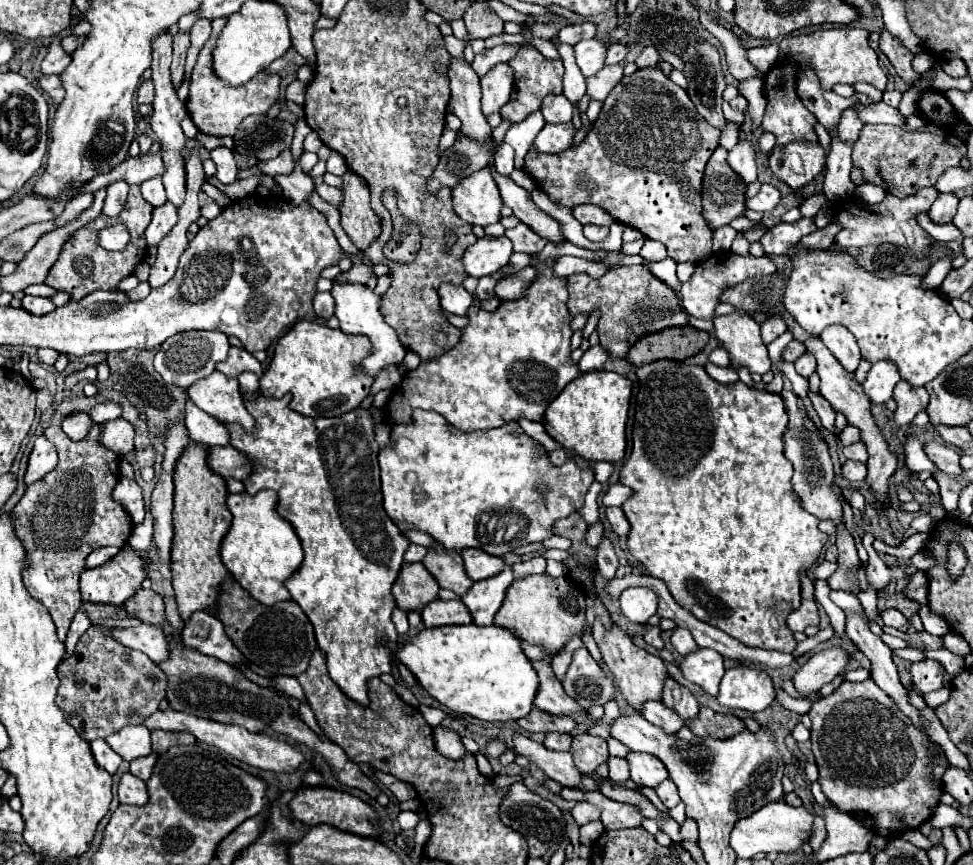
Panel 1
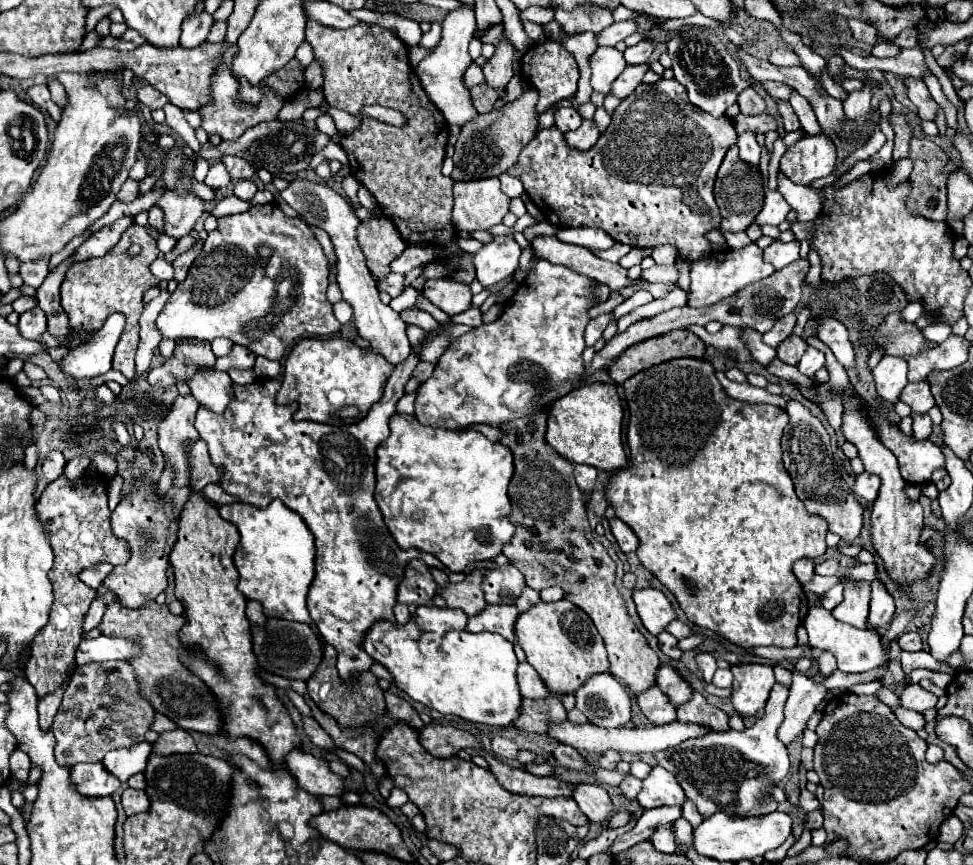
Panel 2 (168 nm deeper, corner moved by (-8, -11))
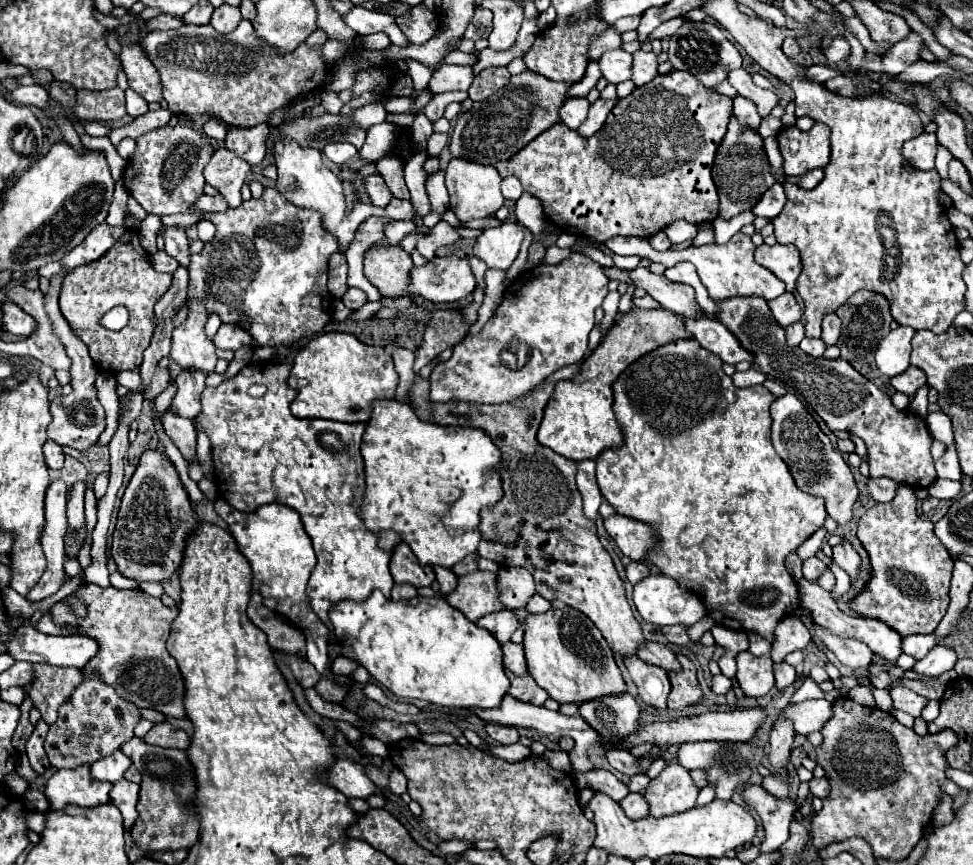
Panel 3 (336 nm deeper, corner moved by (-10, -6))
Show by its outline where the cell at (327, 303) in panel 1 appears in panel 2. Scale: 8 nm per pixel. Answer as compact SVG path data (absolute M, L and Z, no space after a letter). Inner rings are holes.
M338 301L338 303L334 303L334 315L336 315L336 319L338 319L340 323L348 323L350 317L352 317L352 309L348 307L348 303Z

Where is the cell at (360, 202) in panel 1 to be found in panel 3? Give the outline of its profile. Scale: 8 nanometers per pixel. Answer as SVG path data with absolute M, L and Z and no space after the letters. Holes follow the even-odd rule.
M398 246L370 248L364 256L364 276L384 298L412 298L412 294L408 294L412 268L410 256Z

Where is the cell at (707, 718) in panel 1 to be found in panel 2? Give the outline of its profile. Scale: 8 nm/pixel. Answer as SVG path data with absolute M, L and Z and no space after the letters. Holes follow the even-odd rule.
M694 693L692 703L684 705L684 707L678 707L676 711L678 711L678 721L680 723L702 725L702 727L708 727L710 731L716 731L716 733L730 731L728 715L722 709L710 705L700 693Z

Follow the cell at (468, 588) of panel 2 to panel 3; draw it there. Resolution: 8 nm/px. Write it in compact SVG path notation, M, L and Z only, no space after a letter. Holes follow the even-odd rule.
M472 572L458 578L458 588L454 594L446 596L448 604L460 610L468 620L478 622L482 616L504 610L504 604L498 600L496 574L494 572Z

